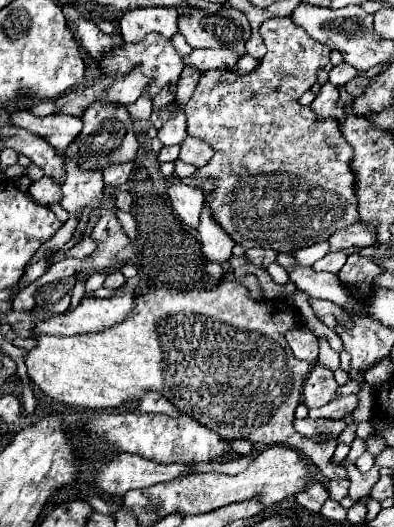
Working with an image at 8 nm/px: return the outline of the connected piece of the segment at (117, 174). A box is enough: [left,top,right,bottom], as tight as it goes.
[104,161,134,187]

